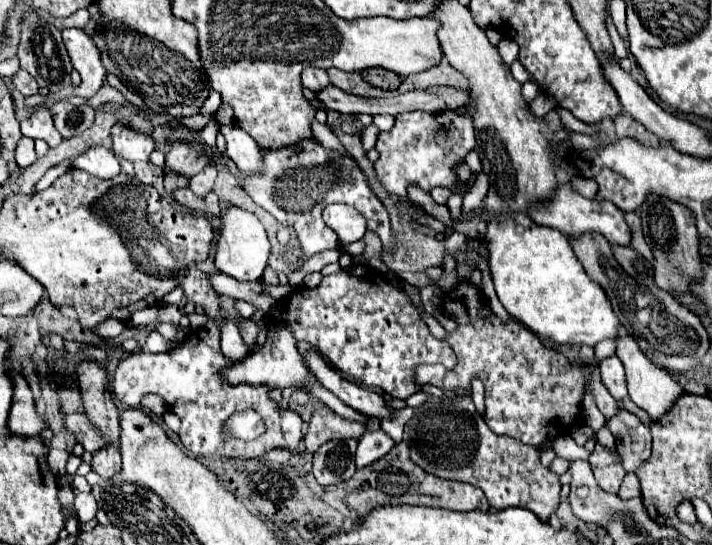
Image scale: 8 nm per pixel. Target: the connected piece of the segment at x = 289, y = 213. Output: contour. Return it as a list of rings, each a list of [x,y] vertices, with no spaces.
[[[302,141],[298,145],[278,149],[278,151],[262,149],[262,155],[264,155],[266,173],[256,175],[256,177],[242,175],[244,177],[242,187],[276,221],[294,229],[300,251],[302,251],[302,261],[294,271],[300,271],[312,255],[338,249],[338,236],[322,220],[322,209],[328,203],[346,203],[354,207],[366,219],[368,229],[380,237],[384,249],[388,251],[388,241],[390,241],[388,239],[390,235],[388,211],[382,205],[382,201],[370,191],[362,169],[356,165],[352,157],[340,157],[334,151],[326,151],[316,141]]]

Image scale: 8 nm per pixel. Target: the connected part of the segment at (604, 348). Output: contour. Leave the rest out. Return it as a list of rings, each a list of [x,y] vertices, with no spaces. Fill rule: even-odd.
[[[606,339],[606,341],[600,341],[600,343],[594,347],[596,363],[600,363],[602,359],[606,359],[606,357],[614,355],[614,347],[616,347],[616,341],[614,341],[614,339]]]

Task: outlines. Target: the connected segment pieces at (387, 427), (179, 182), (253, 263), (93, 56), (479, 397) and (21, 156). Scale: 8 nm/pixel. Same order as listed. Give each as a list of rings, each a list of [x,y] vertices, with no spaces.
[[[411,407],[396,409],[396,411],[393,411],[392,417],[384,418],[384,421],[380,423],[380,425],[382,425],[382,431],[384,431],[386,435],[390,435],[396,443],[402,441],[406,422],[414,416],[414,413]]]
[[[166,173],[166,175],[164,175],[164,187],[166,187],[168,193],[174,193],[176,189],[184,189],[184,187],[188,187],[188,181],[186,181],[186,177],[182,177],[182,175]]]
[[[234,205],[226,207],[222,211],[222,225],[216,239],[216,255],[214,255],[216,269],[238,281],[258,281],[262,277],[262,271],[266,269],[268,253],[270,253],[270,241],[258,217]]]
[[[64,29],[62,37],[72,65],[82,77],[82,83],[78,85],[74,95],[90,99],[104,85],[106,77],[106,71],[100,63],[100,51],[96,49],[96,45],[84,29]]]
[[[472,381],[472,389],[470,393],[477,412],[480,415],[485,414],[485,403],[484,403],[484,387],[480,381]]]
[[[22,137],[18,147],[16,147],[16,163],[26,169],[28,165],[32,165],[36,161],[36,151],[34,151],[34,139],[30,137]]]

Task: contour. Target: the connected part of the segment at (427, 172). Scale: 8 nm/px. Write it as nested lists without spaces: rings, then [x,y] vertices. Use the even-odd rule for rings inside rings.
[[[468,109],[442,111],[442,113],[404,113],[394,121],[392,131],[378,133],[376,151],[380,153],[374,163],[376,177],[382,187],[400,199],[408,197],[408,187],[418,185],[422,191],[432,191],[434,187],[446,187],[456,191],[460,187],[458,167],[464,163],[466,155],[476,147],[472,115]]]

